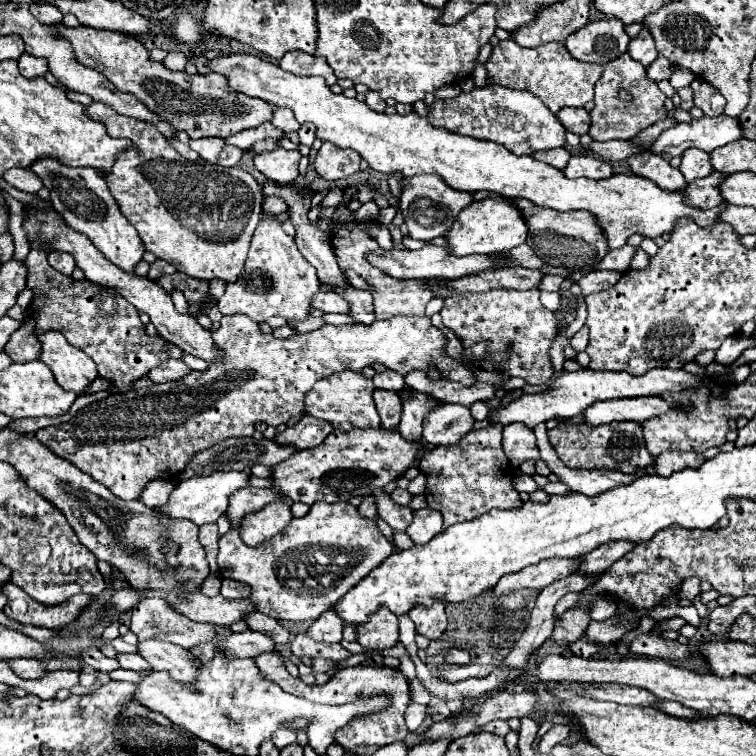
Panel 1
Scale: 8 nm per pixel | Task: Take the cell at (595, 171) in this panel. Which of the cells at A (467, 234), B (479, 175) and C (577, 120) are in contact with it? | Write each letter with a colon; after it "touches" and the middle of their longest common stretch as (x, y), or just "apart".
A: apart
B: touches (586, 177)
C: apart

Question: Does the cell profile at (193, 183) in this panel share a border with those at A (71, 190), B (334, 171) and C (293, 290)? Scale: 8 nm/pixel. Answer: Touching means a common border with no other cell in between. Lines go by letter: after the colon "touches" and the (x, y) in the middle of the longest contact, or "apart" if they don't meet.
A: touches (123, 213)
B: apart
C: touches (248, 249)

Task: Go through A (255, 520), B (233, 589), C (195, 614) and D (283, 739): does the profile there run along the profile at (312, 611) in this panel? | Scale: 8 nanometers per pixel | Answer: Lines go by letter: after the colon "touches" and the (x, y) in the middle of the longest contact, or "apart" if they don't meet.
A: touches (265, 540)
B: touches (239, 581)
C: touches (253, 602)
D: apart

